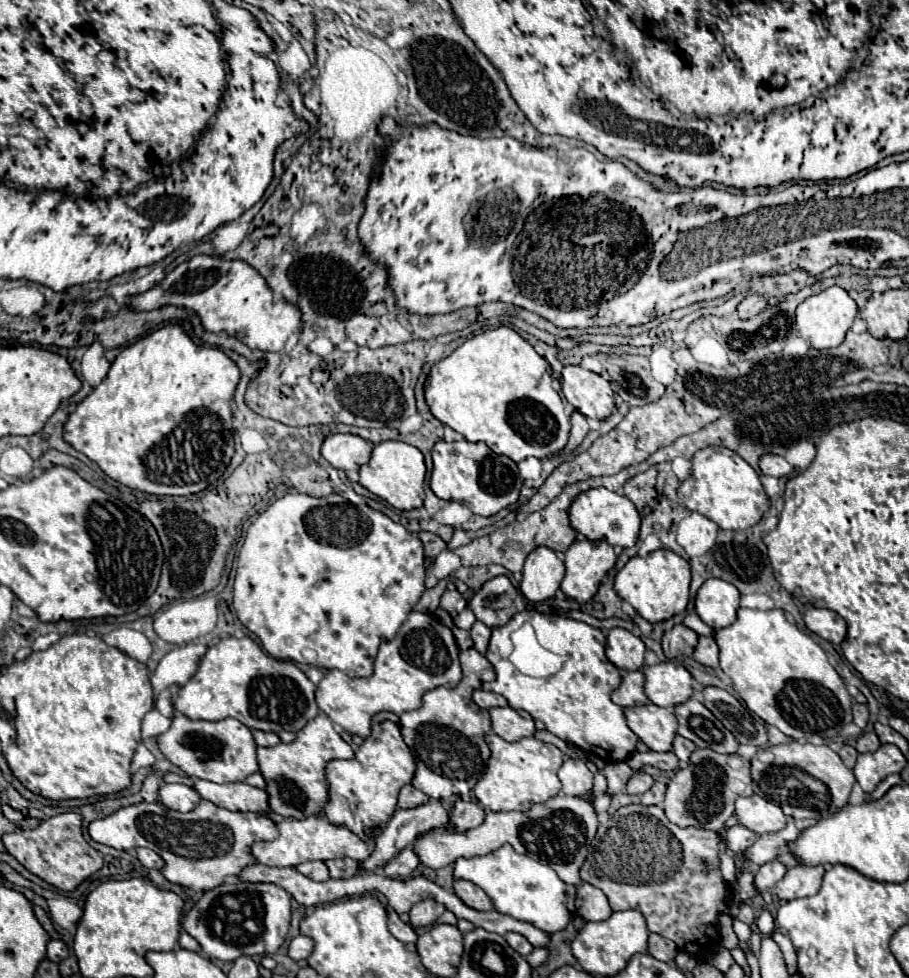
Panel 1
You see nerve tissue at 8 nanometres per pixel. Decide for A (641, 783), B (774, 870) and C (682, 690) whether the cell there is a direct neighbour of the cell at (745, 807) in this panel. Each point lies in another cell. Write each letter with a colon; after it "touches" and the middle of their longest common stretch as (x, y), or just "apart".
A: apart
B: apart
C: apart

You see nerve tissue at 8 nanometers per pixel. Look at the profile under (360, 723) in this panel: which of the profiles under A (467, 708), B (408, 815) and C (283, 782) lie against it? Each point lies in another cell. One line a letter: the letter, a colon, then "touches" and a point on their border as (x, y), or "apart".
A: touches (439, 687)
B: apart
C: touches (329, 718)

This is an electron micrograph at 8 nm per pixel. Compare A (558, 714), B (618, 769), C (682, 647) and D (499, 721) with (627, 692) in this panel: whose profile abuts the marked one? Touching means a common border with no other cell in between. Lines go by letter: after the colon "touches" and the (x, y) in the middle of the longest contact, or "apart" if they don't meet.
A: touches (613, 690)
B: apart
C: apart
D: apart

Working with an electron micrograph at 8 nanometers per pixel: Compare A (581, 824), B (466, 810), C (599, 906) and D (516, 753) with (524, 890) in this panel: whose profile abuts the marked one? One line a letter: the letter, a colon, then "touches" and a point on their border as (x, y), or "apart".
A: touches (522, 854)
B: apart
C: touches (574, 900)
D: apart

